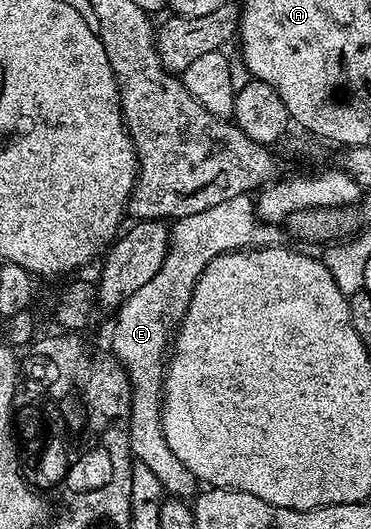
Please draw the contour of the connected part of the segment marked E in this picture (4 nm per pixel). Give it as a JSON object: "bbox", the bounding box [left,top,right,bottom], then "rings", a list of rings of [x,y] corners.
{"bbox":[109,195,281,498],"rings":[[[247,195],[225,199],[225,203],[217,203],[217,207],[178,218],[170,226],[167,254],[157,275],[153,275],[141,291],[133,291],[114,314],[115,326],[111,329],[109,349],[123,364],[131,380],[131,414],[127,420],[131,456],[145,463],[172,497],[194,498],[197,479],[184,467],[181,459],[173,455],[163,434],[163,374],[169,346],[177,326],[191,306],[191,294],[207,264],[223,253],[280,244],[281,238],[275,229],[278,228],[274,224],[260,221],[255,212],[255,201]]]}

